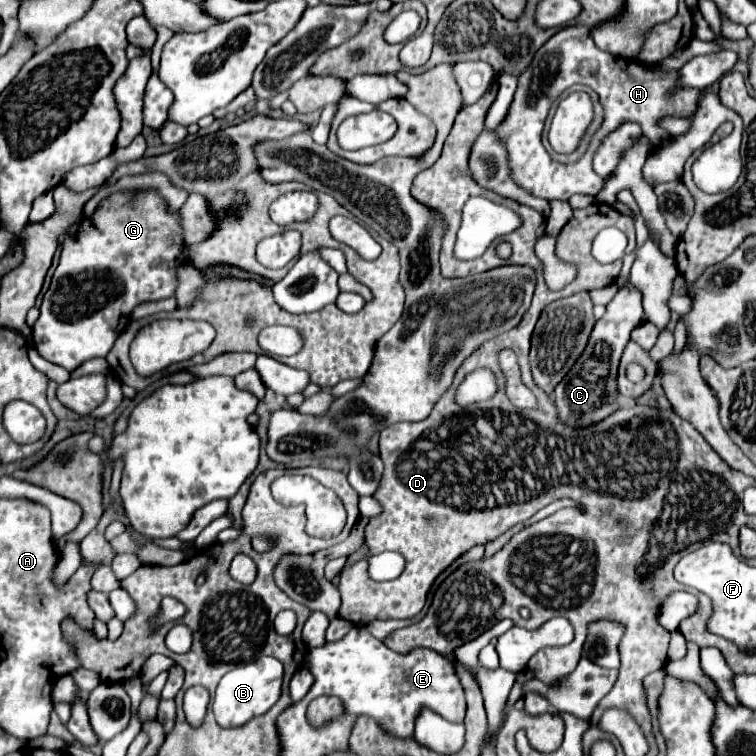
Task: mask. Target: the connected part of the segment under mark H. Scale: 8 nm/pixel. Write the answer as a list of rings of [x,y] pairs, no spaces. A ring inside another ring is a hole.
[[[575,24],[575,26],[567,26],[559,30],[537,50],[537,56],[519,78],[519,86],[517,86],[509,116],[495,130],[507,146],[513,180],[527,192],[545,200],[553,200],[553,198],[569,200],[573,194],[595,196],[597,192],[601,192],[603,178],[593,172],[593,156],[609,132],[617,130],[625,122],[637,122],[643,126],[645,132],[649,132],[651,144],[659,146],[663,140],[671,136],[667,130],[659,126],[661,118],[693,116],[703,90],[687,88],[687,86],[681,88],[677,86],[677,82],[679,82],[677,70],[665,70],[659,64],[655,66],[643,64],[637,58],[613,56],[611,52],[597,48],[593,44],[589,26],[585,24]],[[577,82],[585,82],[599,94],[601,104],[607,114],[605,114],[605,122],[601,130],[593,136],[587,154],[575,164],[559,164],[551,160],[545,146],[541,144],[541,130],[543,130],[543,122],[547,118],[547,112],[553,100],[557,100],[565,92],[565,88]]]

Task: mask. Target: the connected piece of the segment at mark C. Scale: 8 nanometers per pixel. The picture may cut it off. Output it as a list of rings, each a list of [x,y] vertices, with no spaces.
[[[627,284],[623,286],[615,298],[609,302],[607,312],[601,320],[597,320],[589,344],[573,370],[565,376],[565,380],[555,388],[555,404],[559,410],[559,418],[569,426],[589,426],[597,420],[607,418],[617,410],[617,368],[619,358],[623,354],[625,344],[629,342],[629,334],[635,326],[643,322],[643,304],[641,292]]]

